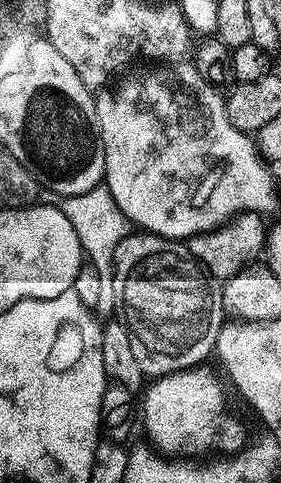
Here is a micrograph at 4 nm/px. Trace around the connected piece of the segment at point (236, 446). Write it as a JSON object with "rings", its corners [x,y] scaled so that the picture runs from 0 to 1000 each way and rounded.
{"rings":[[[708,756],[580,776],[516,803],[520,828],[498,834],[498,884],[520,890],[530,923],[566,944],[619,954],[705,954],[715,942],[758,934],[847,938],[879,923],[872,880],[804,845],[808,803],[794,787],[733,764]]]}

